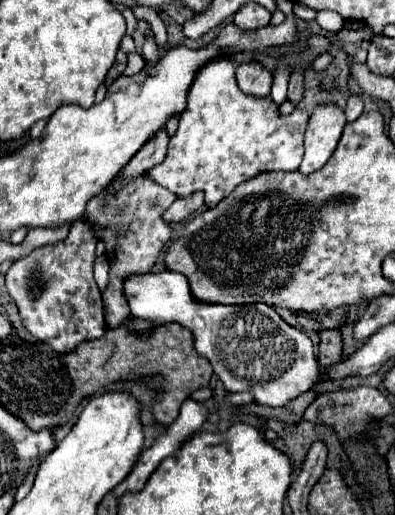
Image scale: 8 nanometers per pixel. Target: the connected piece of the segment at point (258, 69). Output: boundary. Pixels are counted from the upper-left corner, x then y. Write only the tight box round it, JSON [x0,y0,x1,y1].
[235,64,273,98]

